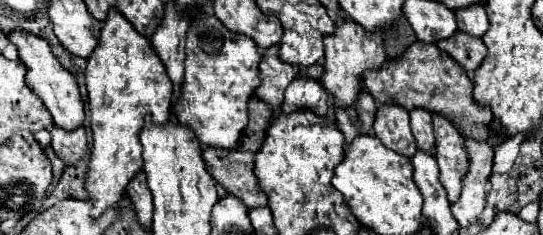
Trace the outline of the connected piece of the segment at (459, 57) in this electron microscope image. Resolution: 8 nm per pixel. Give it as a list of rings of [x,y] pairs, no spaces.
[[[454,33],[454,37],[448,37],[448,41],[438,41],[436,45],[426,45],[422,41],[412,43],[398,61],[386,61],[382,69],[374,69],[370,73],[364,73],[364,87],[372,93],[376,103],[386,103],[396,99],[404,109],[424,107],[428,111],[440,111],[444,117],[448,117],[454,127],[466,135],[476,137],[478,141],[488,141],[488,123],[492,121],[490,109],[482,109],[472,99],[472,81],[466,75],[472,73],[486,57],[486,45],[478,37],[470,37],[468,33]]]

